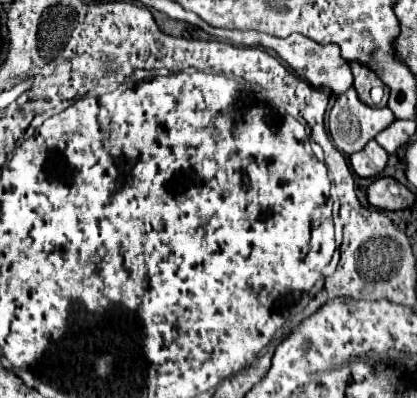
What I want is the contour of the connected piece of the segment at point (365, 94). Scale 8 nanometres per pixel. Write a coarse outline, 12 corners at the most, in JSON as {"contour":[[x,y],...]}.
{"contour":[[351,61],[355,87],[359,99],[373,107],[369,91],[381,85],[369,67]]}

